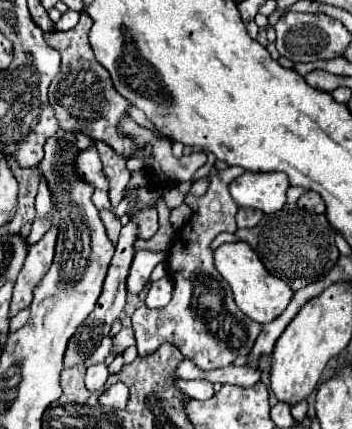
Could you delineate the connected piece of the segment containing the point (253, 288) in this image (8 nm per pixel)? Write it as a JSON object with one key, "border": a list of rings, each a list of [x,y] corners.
{"border":[[[247,242],[219,246],[215,250],[215,268],[229,282],[239,310],[259,324],[273,322],[289,306],[289,302],[293,298],[293,290],[287,288],[287,284],[283,280],[269,274],[267,268],[263,268],[261,260],[257,258],[257,254],[253,252],[253,248]]]}

